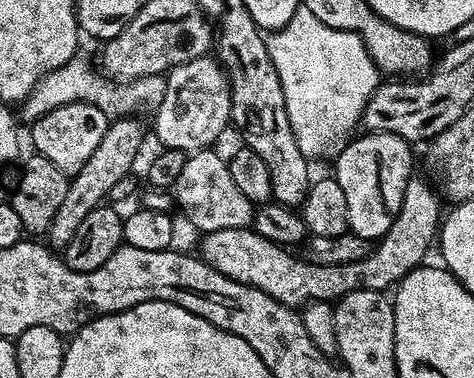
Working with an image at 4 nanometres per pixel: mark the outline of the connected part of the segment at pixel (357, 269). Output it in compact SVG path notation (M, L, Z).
M412 178L405 186L403 205L393 226L389 226L386 234L372 247L370 254L357 262L345 262L341 266L310 264L294 251L267 241L250 227L202 233L200 240L203 241L197 252L206 264L213 266L213 270L242 284L259 288L282 304L302 306L312 300L337 302L353 290L381 292L398 285L400 280L426 261L423 259L430 248L432 251L441 227L441 196L436 189L435 192L429 181Z

